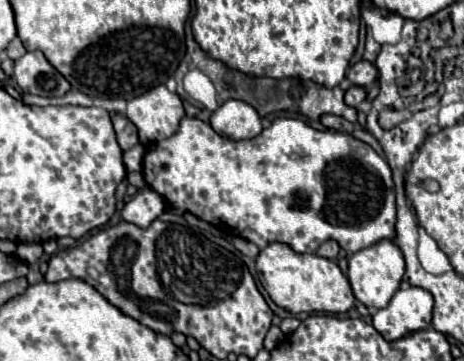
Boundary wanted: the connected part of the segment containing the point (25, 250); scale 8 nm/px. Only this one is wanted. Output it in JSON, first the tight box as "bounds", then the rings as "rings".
{"bounds":[16,243,42,263],"rings":[[[20,243],[16,247],[16,255],[18,259],[22,259],[24,263],[36,263],[40,257],[42,257],[42,245],[40,243]]]}

